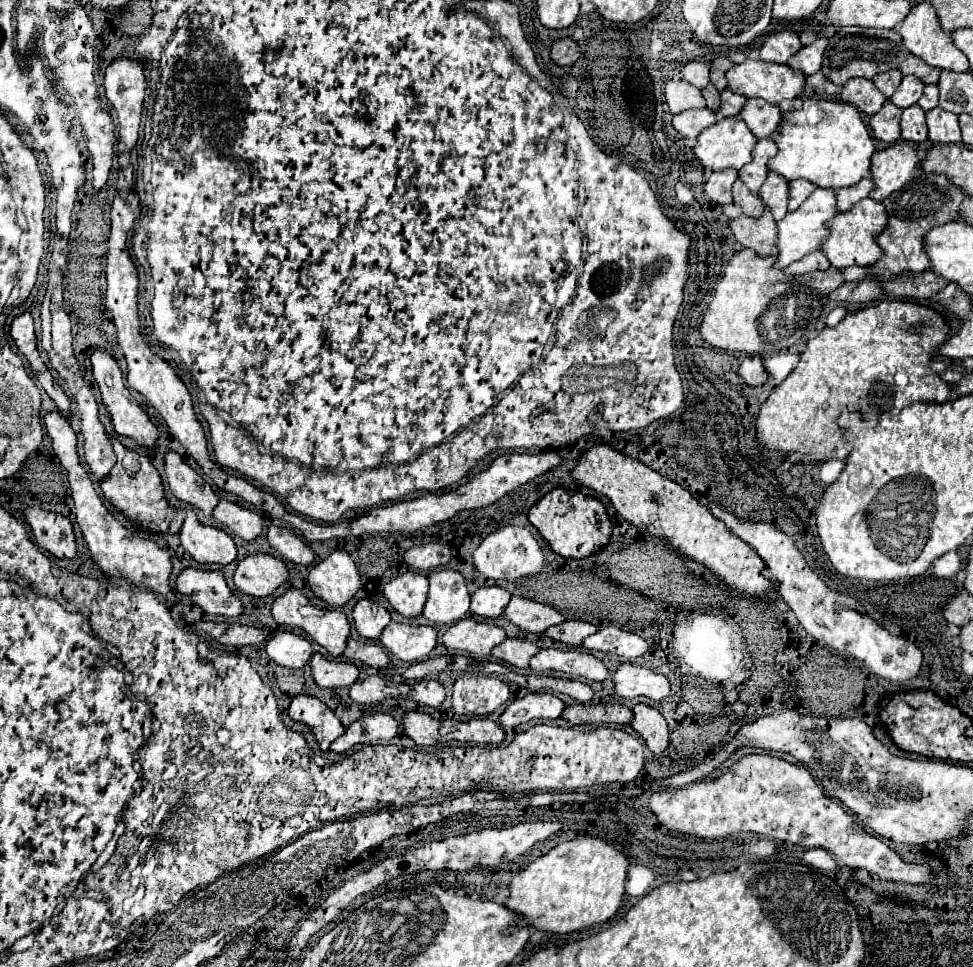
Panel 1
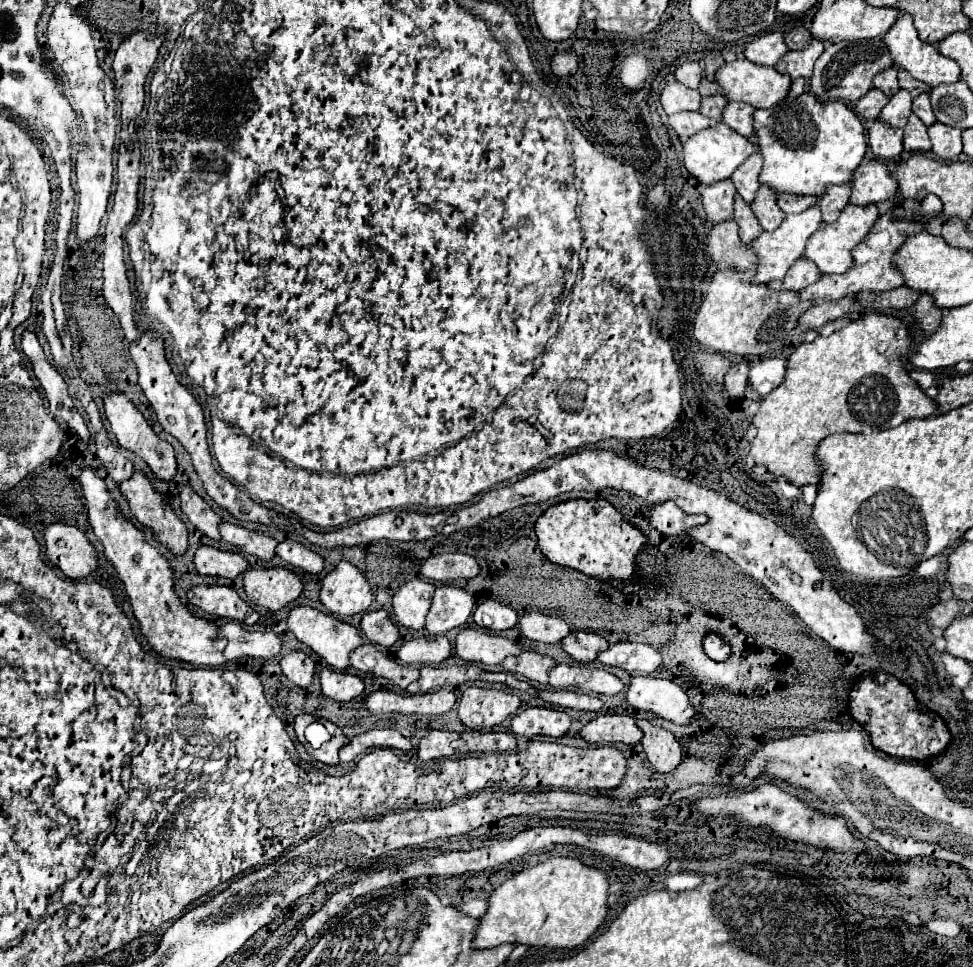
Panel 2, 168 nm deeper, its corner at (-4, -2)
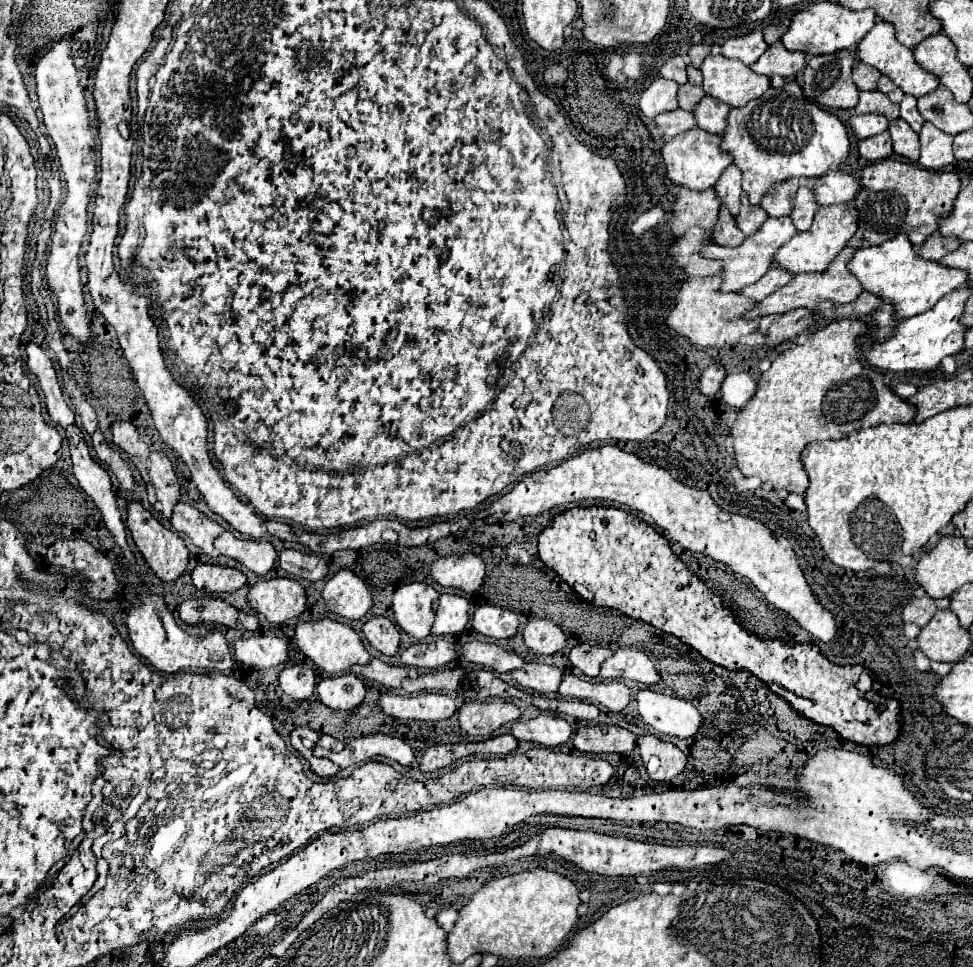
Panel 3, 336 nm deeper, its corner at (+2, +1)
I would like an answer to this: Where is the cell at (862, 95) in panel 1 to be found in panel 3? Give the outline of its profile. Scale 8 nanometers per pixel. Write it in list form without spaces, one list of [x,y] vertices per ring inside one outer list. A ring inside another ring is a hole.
[[[860,91],[860,103],[854,107],[858,115],[862,113],[882,113],[888,119],[898,117],[898,105],[892,103],[882,91]]]

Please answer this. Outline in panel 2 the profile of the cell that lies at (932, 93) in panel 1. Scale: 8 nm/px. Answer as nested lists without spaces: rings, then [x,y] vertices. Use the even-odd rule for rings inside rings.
[[[920,94],[914,98],[912,102],[912,112],[926,124],[926,126],[932,126],[936,122],[934,118],[934,112],[930,108],[930,96],[928,94]]]

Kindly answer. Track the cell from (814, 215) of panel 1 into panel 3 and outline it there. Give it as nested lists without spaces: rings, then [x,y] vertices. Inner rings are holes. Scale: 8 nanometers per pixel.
[[[770,217],[766,219],[766,223],[754,233],[750,235],[742,245],[738,247],[722,247],[722,245],[710,245],[710,247],[704,247],[704,255],[706,257],[718,257],[718,259],[724,259],[724,269],[722,269],[722,277],[724,277],[724,283],[720,287],[720,291],[740,291],[752,283],[756,283],[772,265],[776,265],[774,261],[774,255],[778,253],[778,249],[788,243],[794,235],[796,235],[796,227],[792,223],[790,217]]]

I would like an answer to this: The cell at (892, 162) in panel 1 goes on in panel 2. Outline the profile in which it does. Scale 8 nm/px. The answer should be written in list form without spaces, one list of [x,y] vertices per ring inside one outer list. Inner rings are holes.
[[[870,160],[856,168],[856,174],[852,174],[850,190],[850,204],[868,206],[878,204],[882,200],[890,200],[896,194],[898,184],[890,176],[890,170],[884,162]]]

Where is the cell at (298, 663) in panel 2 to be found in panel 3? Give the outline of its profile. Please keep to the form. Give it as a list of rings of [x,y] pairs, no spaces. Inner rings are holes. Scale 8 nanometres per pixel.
[[[306,663],[288,665],[280,671],[280,687],[286,695],[290,695],[296,701],[304,701],[314,693],[316,677],[314,671]]]

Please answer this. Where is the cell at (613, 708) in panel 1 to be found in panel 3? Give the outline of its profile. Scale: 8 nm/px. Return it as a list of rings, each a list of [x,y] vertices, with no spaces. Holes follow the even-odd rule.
[[[596,723],[574,733],[574,747],[584,753],[628,753],[636,747],[636,735],[618,725]]]

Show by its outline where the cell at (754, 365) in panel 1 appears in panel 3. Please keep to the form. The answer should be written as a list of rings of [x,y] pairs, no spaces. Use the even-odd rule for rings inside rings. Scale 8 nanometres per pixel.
[[[710,365],[708,369],[704,369],[700,377],[700,391],[708,397],[716,397],[720,393],[724,379],[726,379],[726,369],[722,365]]]

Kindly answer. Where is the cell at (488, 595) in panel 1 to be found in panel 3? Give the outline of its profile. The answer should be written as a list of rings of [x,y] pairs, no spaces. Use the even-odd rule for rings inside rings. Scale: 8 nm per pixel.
[[[480,605],[472,617],[472,627],[492,639],[512,637],[518,629],[518,617],[496,605]]]

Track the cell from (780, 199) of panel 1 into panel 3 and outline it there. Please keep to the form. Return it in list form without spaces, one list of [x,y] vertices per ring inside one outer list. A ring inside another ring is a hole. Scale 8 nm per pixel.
[[[742,193],[742,207],[740,207],[740,215],[738,215],[738,227],[746,235],[754,235],[766,219],[768,219],[766,211],[762,211],[762,207],[750,205],[750,201],[746,199],[746,193]]]

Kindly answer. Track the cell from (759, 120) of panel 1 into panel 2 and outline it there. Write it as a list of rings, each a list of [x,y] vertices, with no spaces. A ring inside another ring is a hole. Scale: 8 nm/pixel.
[[[728,102],[728,106],[722,110],[722,122],[744,138],[752,138],[752,112],[754,108],[744,102]]]

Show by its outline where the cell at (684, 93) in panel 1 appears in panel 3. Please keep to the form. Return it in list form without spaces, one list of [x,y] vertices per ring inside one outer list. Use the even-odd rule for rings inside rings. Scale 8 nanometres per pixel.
[[[656,79],[640,97],[640,109],[646,117],[656,117],[678,109],[678,83]]]

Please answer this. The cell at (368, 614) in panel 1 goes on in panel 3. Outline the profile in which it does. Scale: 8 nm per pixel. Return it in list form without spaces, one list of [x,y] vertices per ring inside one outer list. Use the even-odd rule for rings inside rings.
[[[372,617],[362,627],[366,639],[374,649],[378,649],[384,655],[394,655],[400,645],[400,633],[396,625],[386,617]]]

